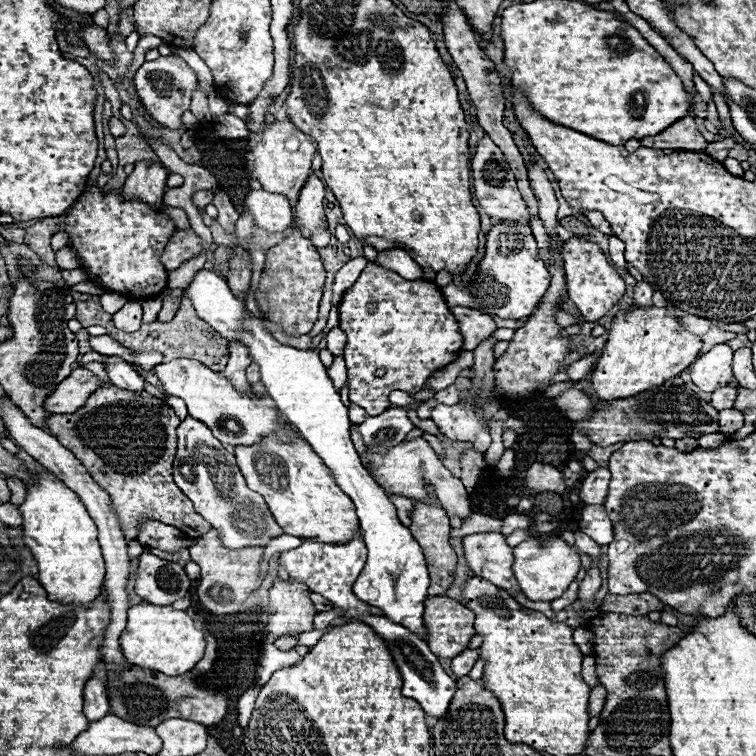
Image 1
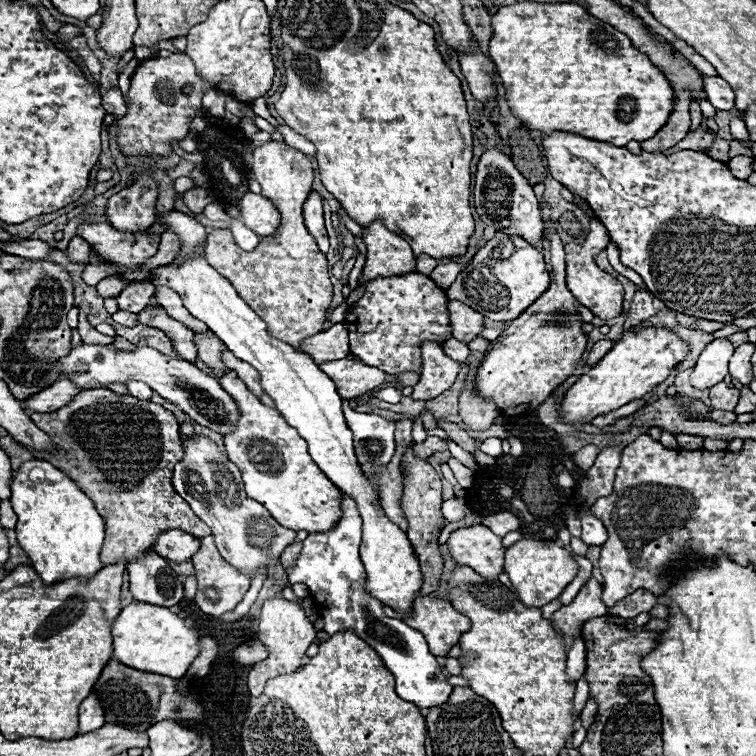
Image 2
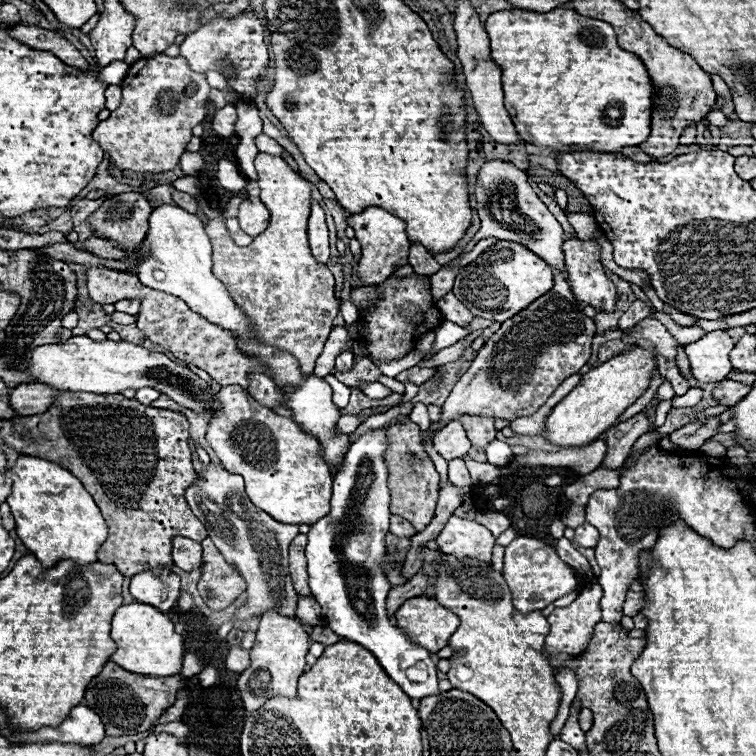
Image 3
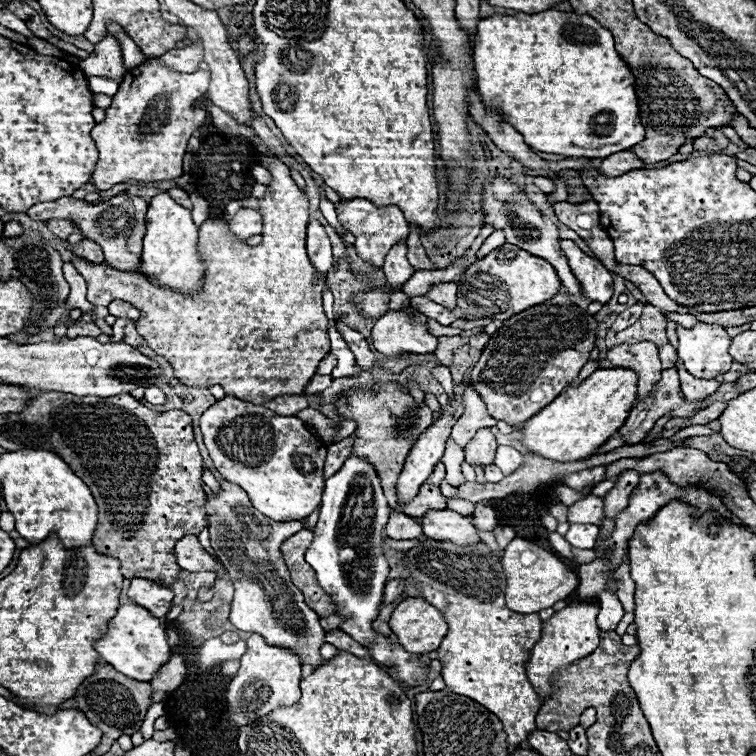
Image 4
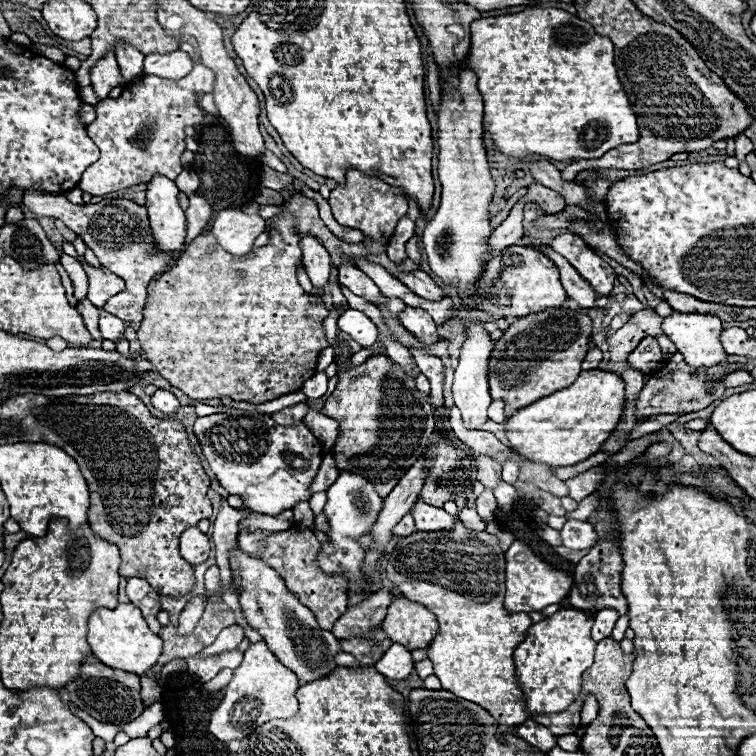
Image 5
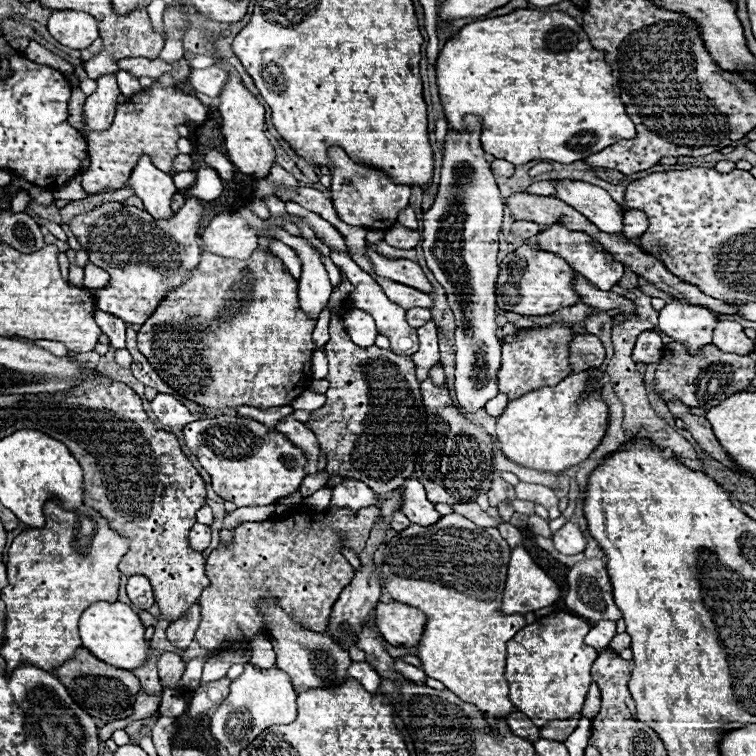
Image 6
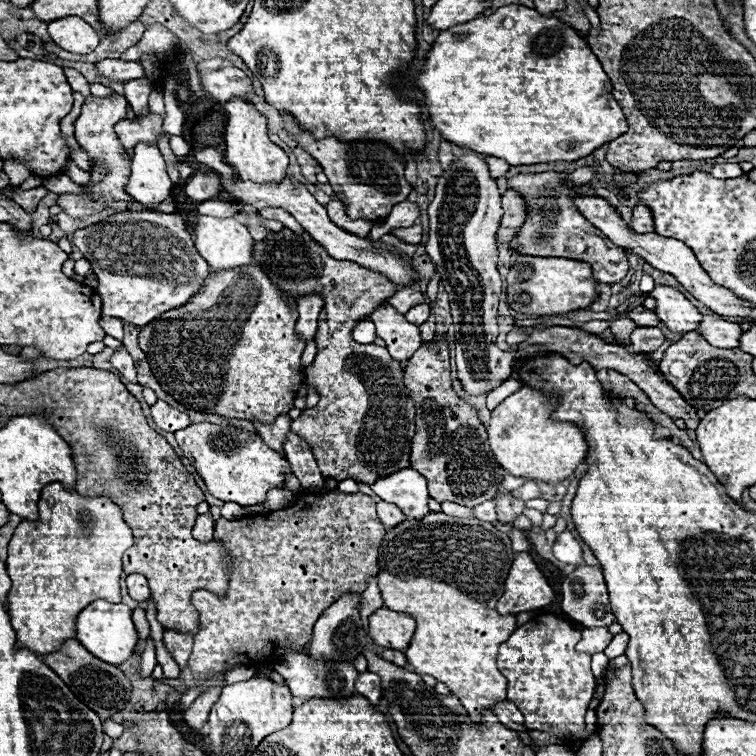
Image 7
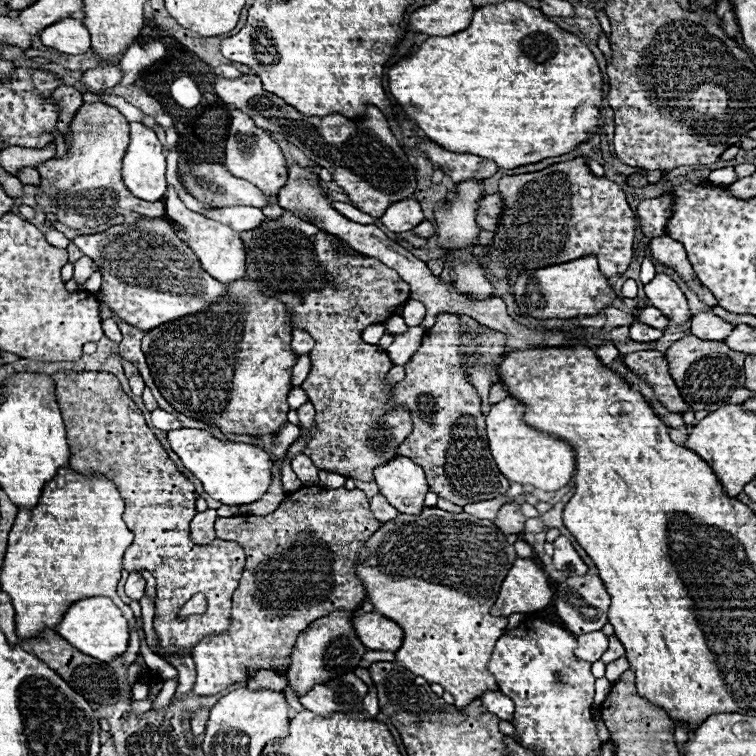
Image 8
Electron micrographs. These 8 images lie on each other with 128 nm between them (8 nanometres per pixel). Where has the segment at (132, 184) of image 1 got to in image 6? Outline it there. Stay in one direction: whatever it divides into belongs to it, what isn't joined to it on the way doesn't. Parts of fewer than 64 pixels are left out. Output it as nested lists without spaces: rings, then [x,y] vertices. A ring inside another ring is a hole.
[[[32,186],[32,188],[28,190],[28,194],[30,194],[32,202],[42,204],[42,206],[52,206],[52,204],[56,202],[54,194],[52,194],[50,190],[44,190],[44,188],[36,188],[36,186]],[[188,198],[170,220],[154,220],[146,210],[120,202],[106,202],[70,220],[72,234],[88,252],[90,262],[110,274],[110,286],[98,296],[98,308],[128,324],[144,324],[166,292],[180,286],[200,262],[198,230],[204,218],[204,202]]]

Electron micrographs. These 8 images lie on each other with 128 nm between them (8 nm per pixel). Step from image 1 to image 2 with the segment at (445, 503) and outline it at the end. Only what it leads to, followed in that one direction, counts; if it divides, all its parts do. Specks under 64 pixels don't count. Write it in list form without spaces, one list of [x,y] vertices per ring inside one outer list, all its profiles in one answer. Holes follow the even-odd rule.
[[[428,436],[422,444],[414,444],[412,450],[420,460],[428,460],[436,450],[446,450],[446,448],[448,448],[446,440],[438,438],[438,436]]]

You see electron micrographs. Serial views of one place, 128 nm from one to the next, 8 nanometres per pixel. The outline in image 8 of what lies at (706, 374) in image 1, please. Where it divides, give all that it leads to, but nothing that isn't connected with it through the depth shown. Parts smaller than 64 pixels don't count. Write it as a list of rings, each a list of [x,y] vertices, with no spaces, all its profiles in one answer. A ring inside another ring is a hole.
[[[656,274],[656,278],[650,284],[646,284],[644,290],[652,306],[664,312],[664,316],[668,316],[668,320],[672,320],[674,324],[684,324],[692,318],[684,292],[670,276]]]

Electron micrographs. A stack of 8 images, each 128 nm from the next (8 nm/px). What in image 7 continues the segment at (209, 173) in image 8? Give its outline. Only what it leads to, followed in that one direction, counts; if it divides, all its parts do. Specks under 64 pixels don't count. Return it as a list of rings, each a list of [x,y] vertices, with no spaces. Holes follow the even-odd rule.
[[[284,176],[280,182],[264,182],[264,184],[258,184],[258,182],[238,182],[238,184],[232,184],[232,180],[222,180],[222,188],[226,192],[230,192],[238,202],[244,202],[244,204],[252,204],[254,208],[264,208],[264,206],[272,206],[272,208],[282,208],[286,212],[290,212],[300,224],[302,228],[320,244],[324,246],[324,250],[336,258],[336,260],[352,260],[356,264],[360,264],[362,268],[368,268],[372,272],[378,272],[382,276],[388,276],[388,280],[392,280],[394,284],[404,284],[404,286],[410,286],[412,282],[416,282],[418,274],[412,270],[412,264],[408,264],[404,258],[396,256],[396,254],[390,254],[386,250],[378,250],[372,246],[370,240],[366,238],[358,238],[350,232],[344,232],[342,228],[338,228],[326,214],[326,208],[322,204],[318,204],[314,200],[314,196],[306,190],[306,186],[302,182],[298,182],[294,176]]]

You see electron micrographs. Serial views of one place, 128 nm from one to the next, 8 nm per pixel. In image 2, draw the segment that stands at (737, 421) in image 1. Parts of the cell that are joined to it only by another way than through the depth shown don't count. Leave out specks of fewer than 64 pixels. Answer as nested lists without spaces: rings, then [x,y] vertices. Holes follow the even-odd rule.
[[[713,410],[710,418],[722,425],[734,423],[737,415],[733,411]]]

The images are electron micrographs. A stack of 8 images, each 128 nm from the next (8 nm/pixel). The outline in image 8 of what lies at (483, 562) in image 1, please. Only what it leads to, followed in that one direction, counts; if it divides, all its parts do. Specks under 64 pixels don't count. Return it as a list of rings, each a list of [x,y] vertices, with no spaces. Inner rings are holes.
[[[398,456],[388,464],[374,470],[380,494],[402,514],[420,514],[424,510],[424,496],[428,482],[424,470],[410,458]]]

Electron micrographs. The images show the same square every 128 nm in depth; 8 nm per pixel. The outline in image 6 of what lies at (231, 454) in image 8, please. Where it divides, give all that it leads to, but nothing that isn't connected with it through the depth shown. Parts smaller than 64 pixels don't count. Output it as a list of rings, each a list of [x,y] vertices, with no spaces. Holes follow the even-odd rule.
[[[214,416],[184,426],[186,446],[198,456],[204,470],[212,476],[218,496],[236,506],[272,506],[298,492],[304,480],[306,454],[286,436],[268,430],[264,424],[244,416]]]

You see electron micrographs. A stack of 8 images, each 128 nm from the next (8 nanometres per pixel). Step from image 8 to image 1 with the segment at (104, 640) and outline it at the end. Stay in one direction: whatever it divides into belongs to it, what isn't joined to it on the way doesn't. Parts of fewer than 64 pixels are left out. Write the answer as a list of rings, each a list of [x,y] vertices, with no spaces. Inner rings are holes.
[[[142,602],[128,610],[128,624],[120,636],[120,642],[122,652],[130,664],[152,668],[168,676],[178,676],[190,672],[204,656],[206,632],[200,630],[194,622],[194,616],[184,610]]]

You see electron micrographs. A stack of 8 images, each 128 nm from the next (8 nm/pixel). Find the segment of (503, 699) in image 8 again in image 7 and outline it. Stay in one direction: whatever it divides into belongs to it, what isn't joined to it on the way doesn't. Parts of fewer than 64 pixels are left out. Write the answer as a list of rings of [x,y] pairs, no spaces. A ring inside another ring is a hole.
[[[500,702],[492,708],[492,712],[498,716],[498,720],[508,726],[510,730],[516,730],[516,732],[524,732],[524,716],[522,712],[512,704],[512,702]]]

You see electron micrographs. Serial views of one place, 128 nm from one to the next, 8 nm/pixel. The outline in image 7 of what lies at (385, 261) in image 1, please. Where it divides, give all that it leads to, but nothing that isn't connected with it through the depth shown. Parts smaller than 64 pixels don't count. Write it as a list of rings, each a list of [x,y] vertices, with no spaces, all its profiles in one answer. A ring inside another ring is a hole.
[[[288,114],[282,116],[286,122],[286,130],[292,134],[292,138],[318,160],[328,176],[330,186],[334,188],[336,198],[344,204],[344,210],[352,220],[378,220],[384,216],[388,218],[390,210],[398,202],[404,202],[408,198],[412,186],[404,178],[404,164],[388,146],[378,142],[344,144],[332,136],[324,140],[314,140],[310,132],[302,132],[298,128],[296,120],[292,120]]]

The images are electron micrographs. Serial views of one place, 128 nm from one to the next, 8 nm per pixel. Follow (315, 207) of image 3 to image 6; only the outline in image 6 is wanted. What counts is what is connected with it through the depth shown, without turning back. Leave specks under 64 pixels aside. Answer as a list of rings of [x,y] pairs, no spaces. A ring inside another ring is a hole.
[[[272,228],[270,238],[282,240],[284,244],[292,246],[298,252],[302,260],[302,276],[298,280],[300,306],[304,312],[308,312],[308,316],[318,318],[318,314],[328,304],[328,298],[332,294],[332,284],[328,280],[328,274],[318,250],[306,238],[292,236],[282,228]]]

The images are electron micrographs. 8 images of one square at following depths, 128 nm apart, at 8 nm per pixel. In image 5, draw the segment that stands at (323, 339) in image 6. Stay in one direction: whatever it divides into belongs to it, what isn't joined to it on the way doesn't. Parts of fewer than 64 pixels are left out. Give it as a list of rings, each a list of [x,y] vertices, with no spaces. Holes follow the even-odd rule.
[[[330,308],[330,314],[328,314],[328,318],[324,320],[326,338],[328,338],[328,342],[330,342],[330,344],[334,344],[334,338],[336,338],[336,332],[338,332],[336,320],[338,320],[338,310],[336,310],[336,308]]]

